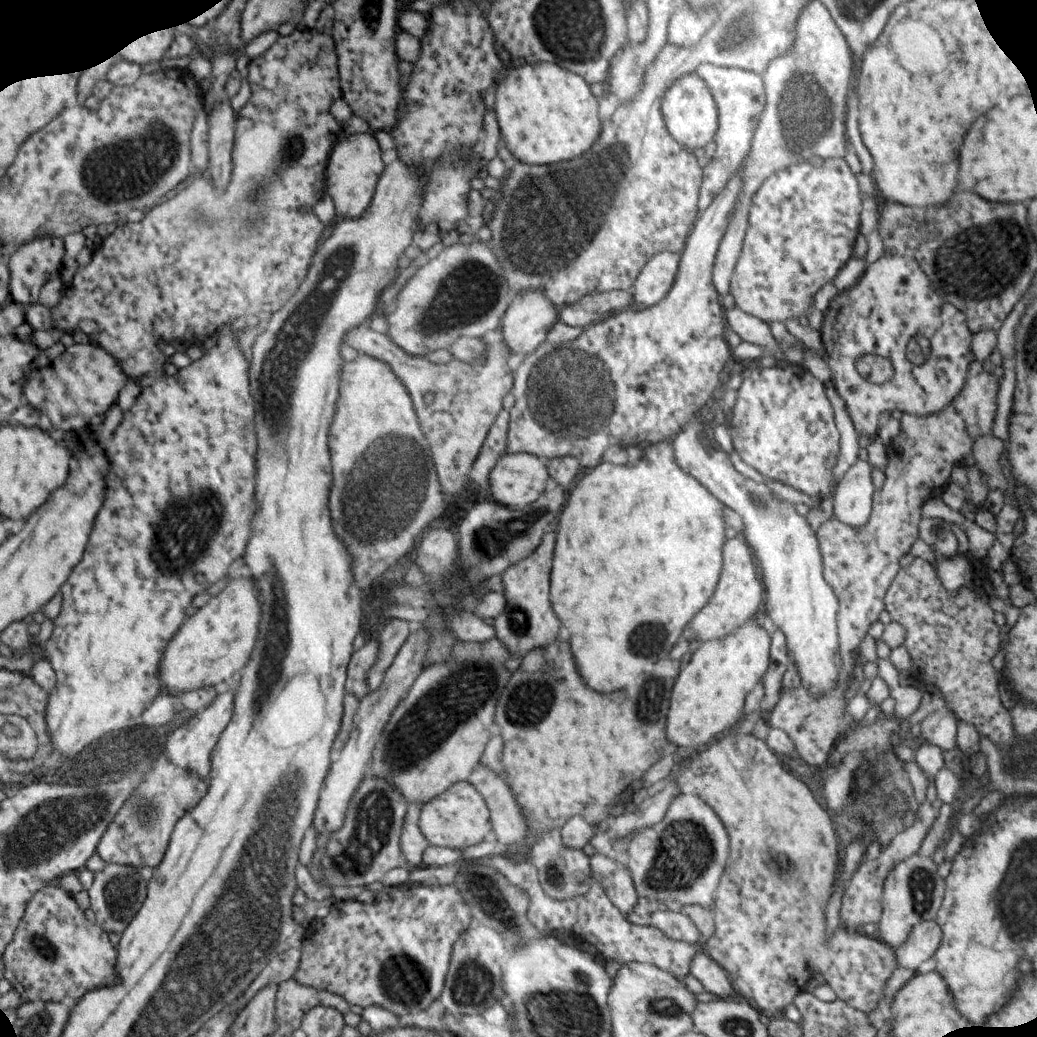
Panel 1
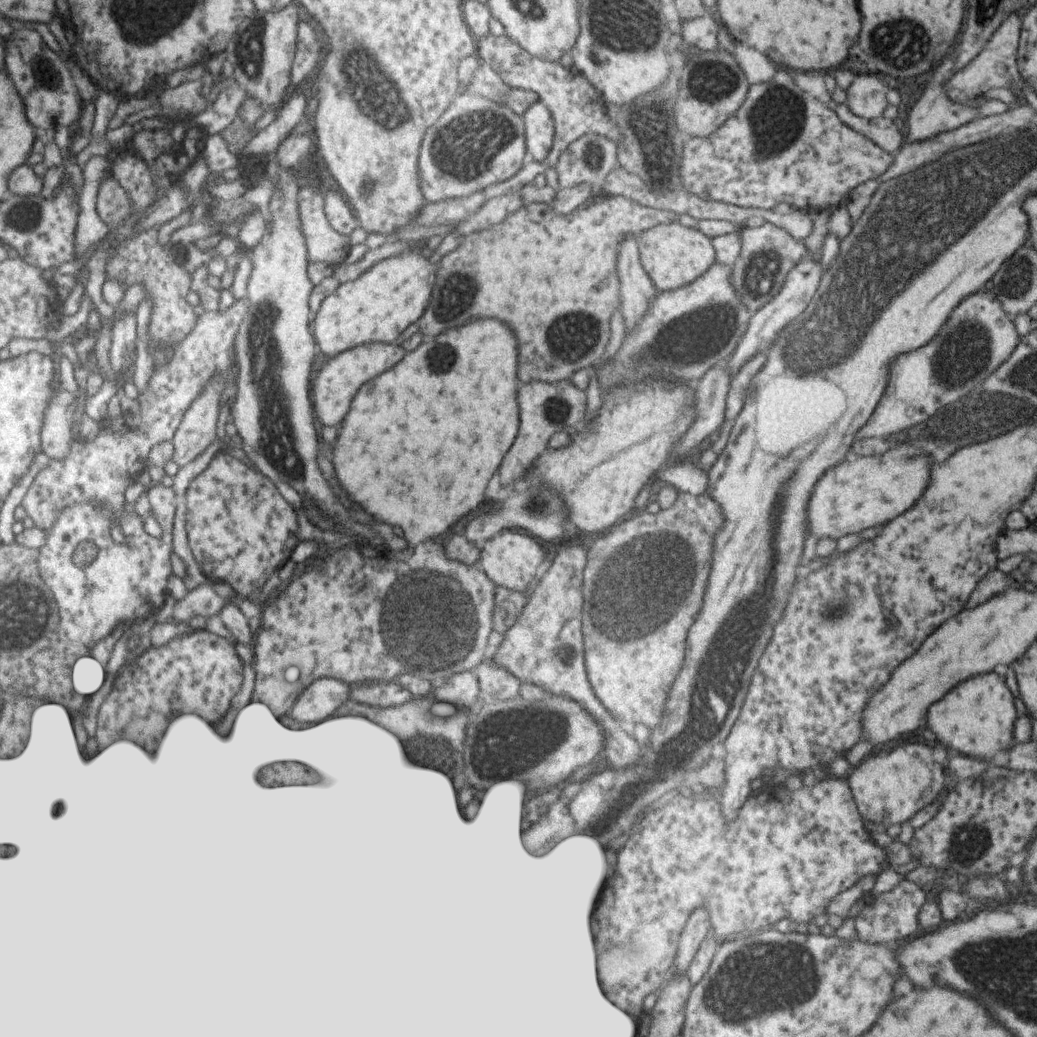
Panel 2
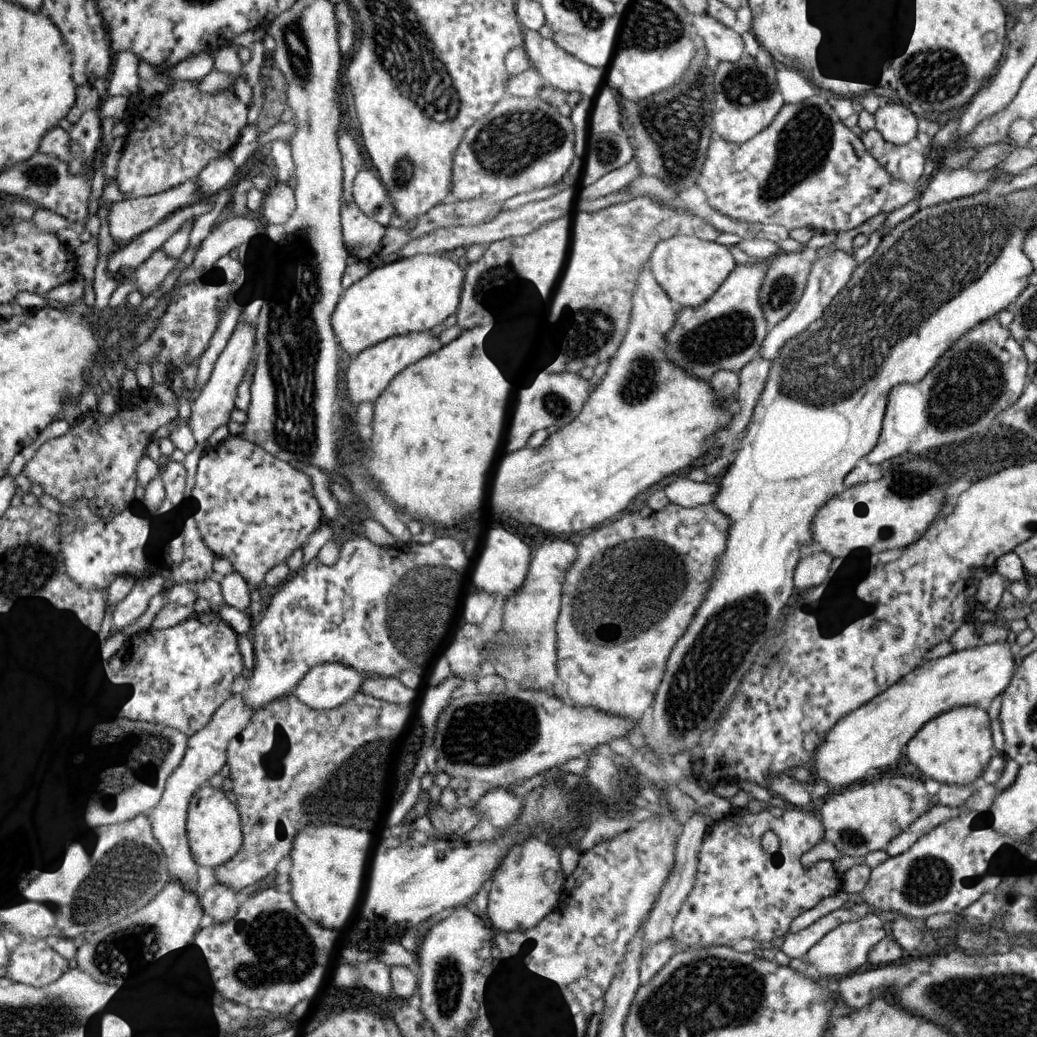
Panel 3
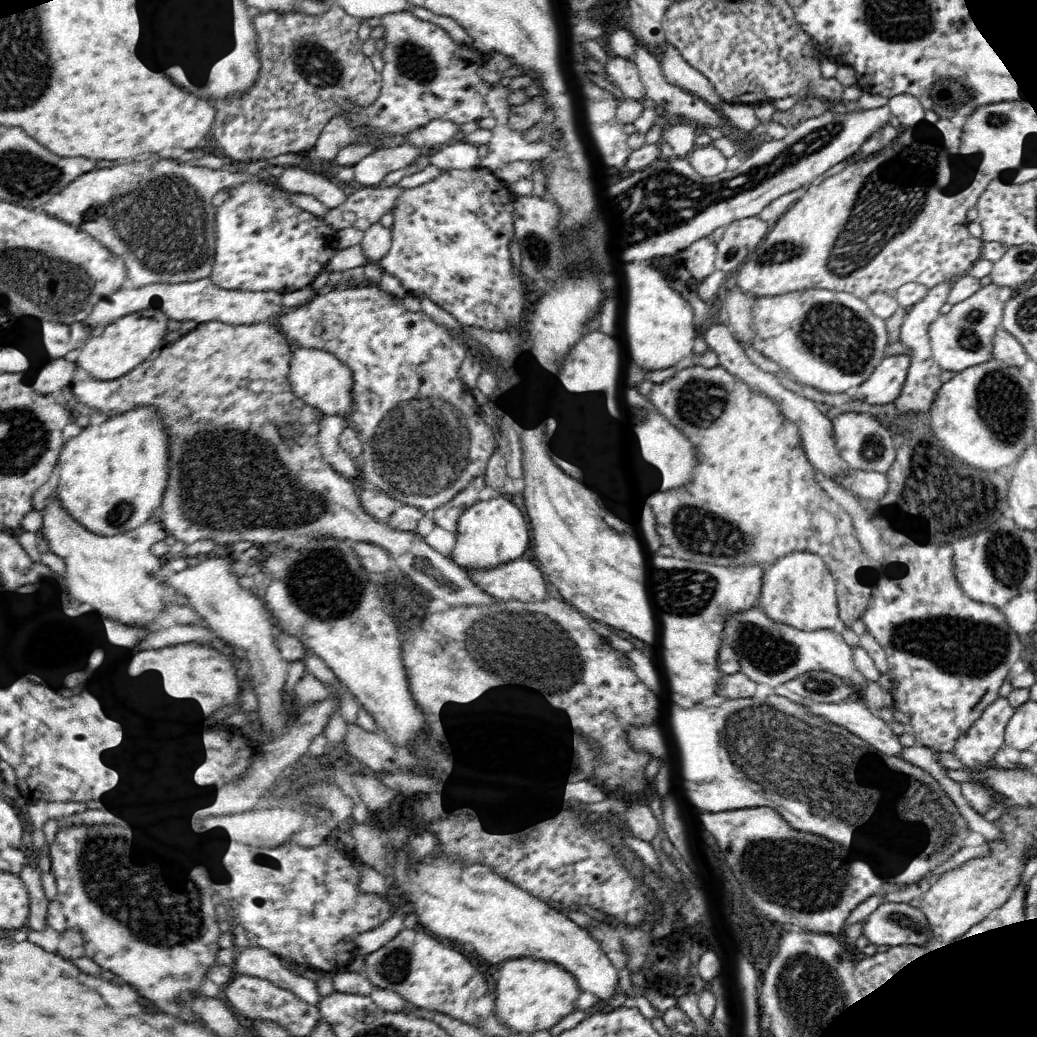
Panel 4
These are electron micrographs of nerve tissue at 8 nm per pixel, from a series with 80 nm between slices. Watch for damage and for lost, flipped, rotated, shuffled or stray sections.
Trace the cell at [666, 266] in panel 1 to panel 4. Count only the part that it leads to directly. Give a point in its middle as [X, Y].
[324, 382]

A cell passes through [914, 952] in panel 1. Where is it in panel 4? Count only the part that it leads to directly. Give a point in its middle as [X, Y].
[907, 109]

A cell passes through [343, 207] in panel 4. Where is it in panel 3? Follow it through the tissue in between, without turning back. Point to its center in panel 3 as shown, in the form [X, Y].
[197, 563]

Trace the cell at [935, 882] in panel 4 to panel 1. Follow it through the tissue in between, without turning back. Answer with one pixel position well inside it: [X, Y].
[57, 952]

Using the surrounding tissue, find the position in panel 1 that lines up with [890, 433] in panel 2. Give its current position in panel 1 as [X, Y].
[194, 718]

